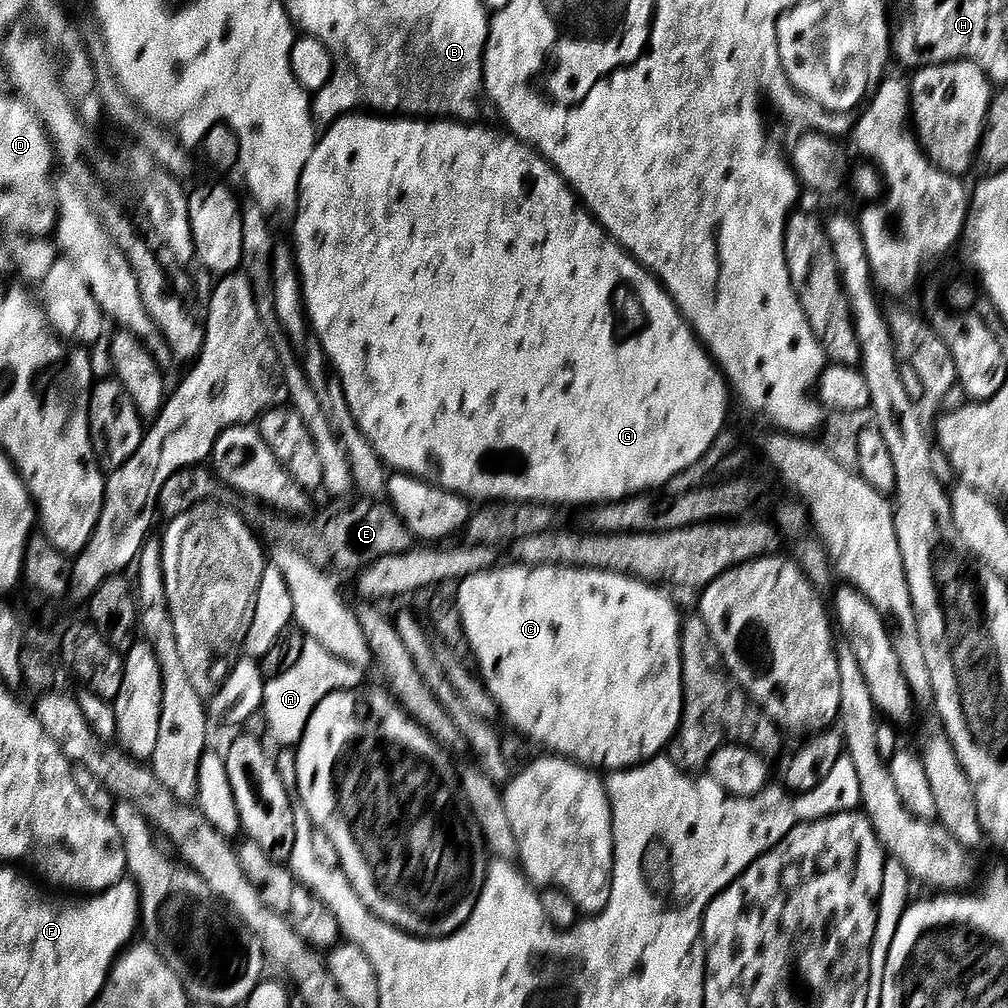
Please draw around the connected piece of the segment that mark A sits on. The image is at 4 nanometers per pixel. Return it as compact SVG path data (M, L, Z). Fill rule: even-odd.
M305 639L302 654L290 670L271 677L264 685L262 717L268 723L268 732L280 748L296 748L310 722L310 714L331 692L347 692L361 687L365 673L344 660L339 660L326 646L316 640Z

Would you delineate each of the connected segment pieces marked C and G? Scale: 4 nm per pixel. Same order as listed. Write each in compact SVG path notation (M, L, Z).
M497 566L488 569L486 572L479 572L473 576L459 581L457 592L454 592L456 605L460 607L462 614L462 622L466 630L466 638L471 655L476 656L475 667L478 669L479 675L482 677L488 693L496 699L497 709L505 716L510 723L513 724L515 731L521 737L533 740L536 744L541 744L541 749L547 750L549 753L557 756L563 756L565 760L572 760L576 764L583 764L585 768L593 770L619 770L622 768L635 768L638 764L644 764L647 760L652 760L656 756L661 755L671 744L672 739L676 736L676 731L680 729L680 719L684 713L684 683L682 682L682 650L680 649L680 629L682 627L682 615L678 609L672 605L672 600L668 596L663 596L659 587L653 586L643 580L631 580L629 576L619 576L613 572L599 572L593 568L534 568L531 566L511 566L512 568L503 568Z
M349 114L333 124L327 125L328 132L319 137L316 148L306 162L300 179L300 200L296 203L294 221L296 220L296 244L294 255L300 274L300 287L304 293L304 307L311 328L320 339L328 360L332 363L335 379L340 381L350 414L360 427L360 432L370 442L370 446L380 455L389 469L399 470L405 476L415 476L425 484L434 484L445 488L455 496L463 496L475 502L499 502L517 500L523 504L584 504L595 506L627 500L653 490L663 489L676 476L682 475L688 467L694 466L710 450L715 438L726 428L728 420L728 396L730 385L724 378L715 360L708 354L707 348L700 343L692 325L680 313L672 297L668 295L663 284L632 256L628 255L580 203L575 192L568 187L556 169L534 148L528 147L523 140L517 140L507 131L495 132L492 128L476 128L472 122L457 122L447 118L385 118L380 114Z

